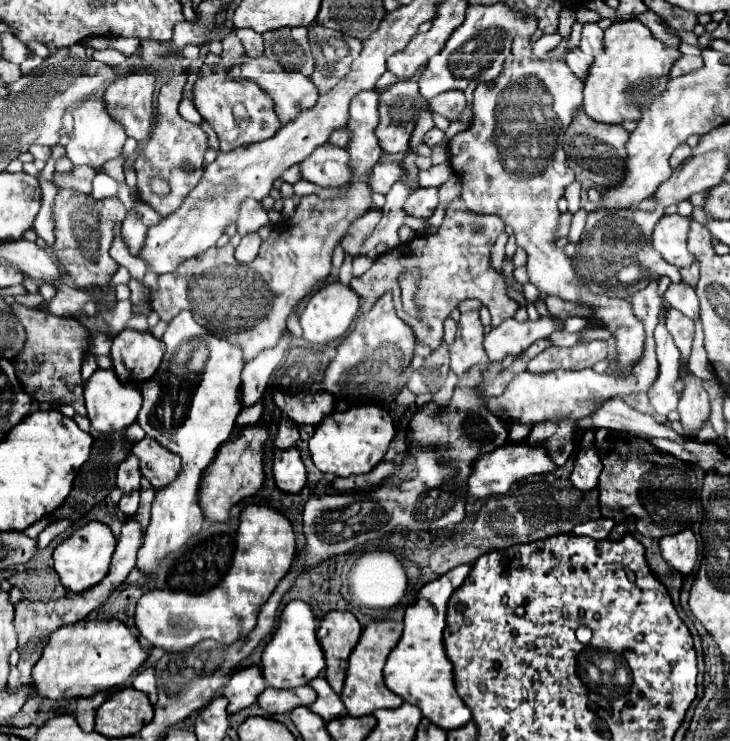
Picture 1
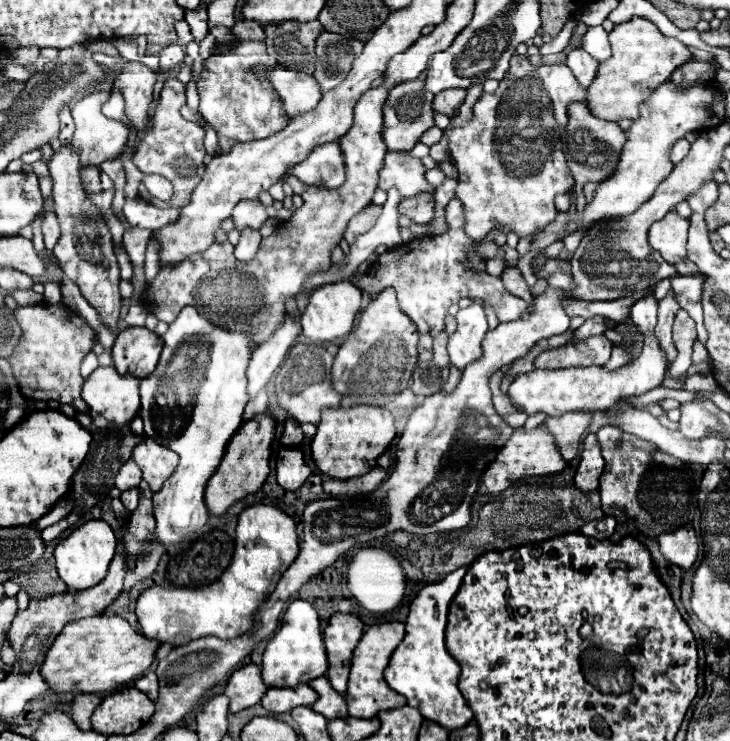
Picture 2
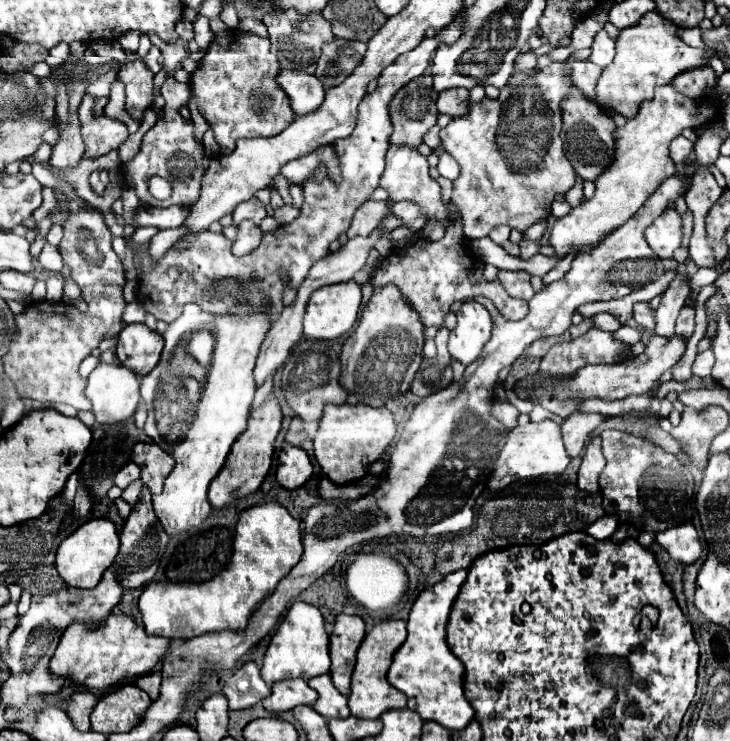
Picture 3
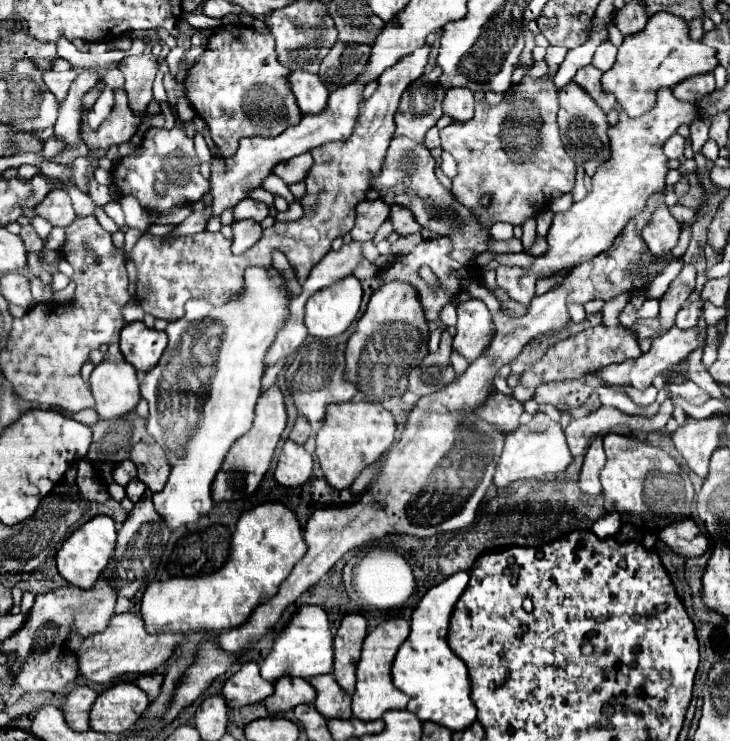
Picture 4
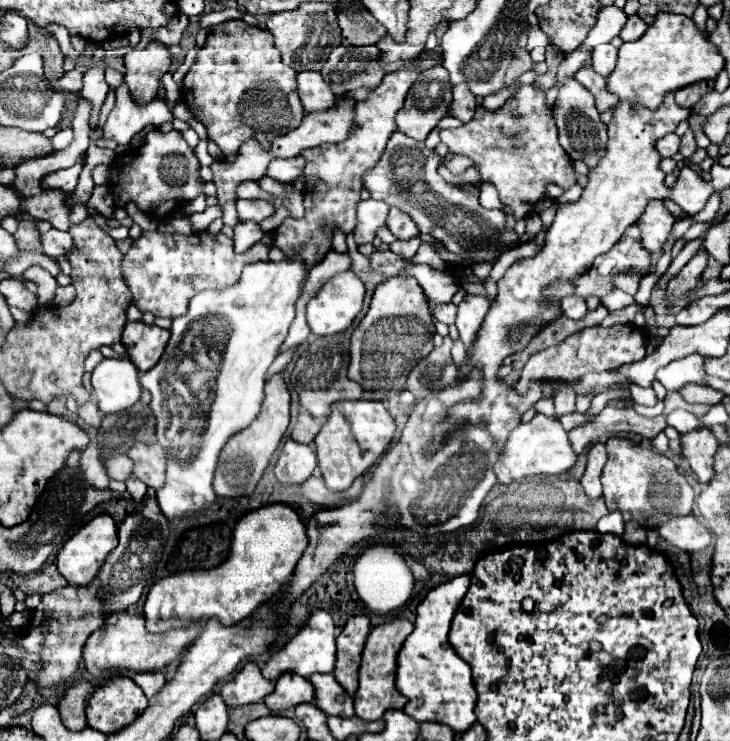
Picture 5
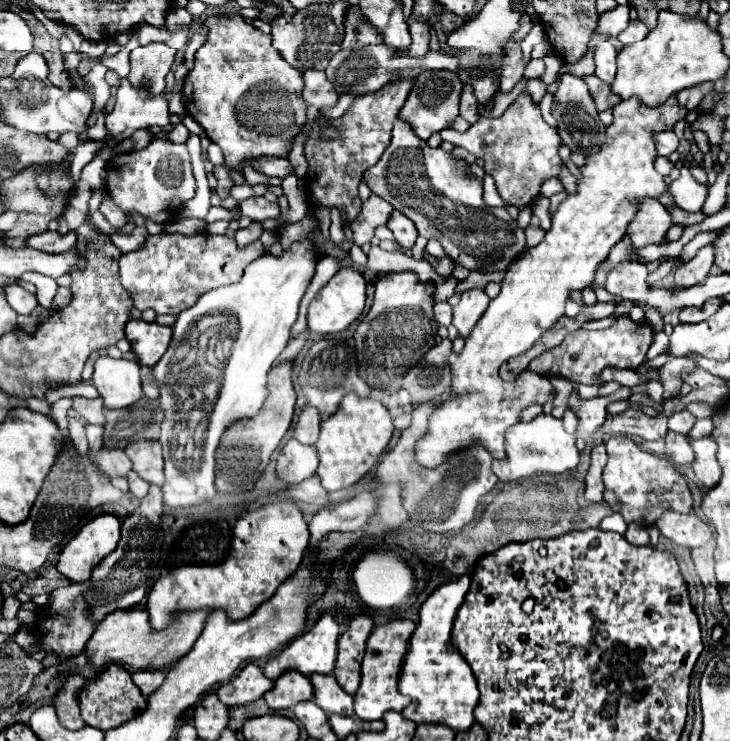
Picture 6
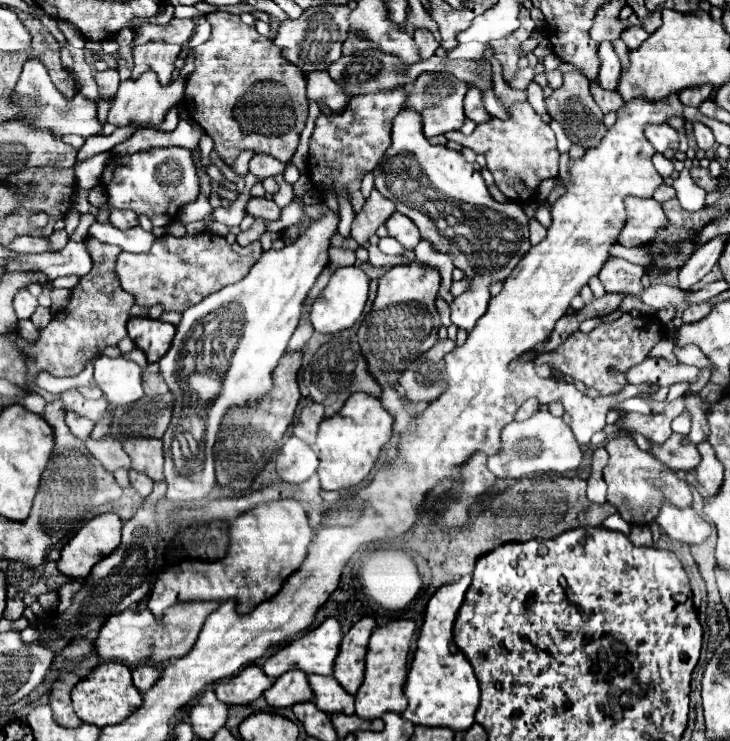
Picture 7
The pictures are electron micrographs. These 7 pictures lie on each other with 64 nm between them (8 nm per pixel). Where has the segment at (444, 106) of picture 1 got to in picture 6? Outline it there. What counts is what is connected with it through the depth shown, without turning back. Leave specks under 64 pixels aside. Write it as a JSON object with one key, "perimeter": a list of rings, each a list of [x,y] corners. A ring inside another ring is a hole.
{"perimeter":[[[470,84],[464,86],[464,92],[462,92],[462,98],[460,98],[460,116],[466,118],[470,124],[474,124],[478,120],[478,100],[474,96],[474,90]]]}

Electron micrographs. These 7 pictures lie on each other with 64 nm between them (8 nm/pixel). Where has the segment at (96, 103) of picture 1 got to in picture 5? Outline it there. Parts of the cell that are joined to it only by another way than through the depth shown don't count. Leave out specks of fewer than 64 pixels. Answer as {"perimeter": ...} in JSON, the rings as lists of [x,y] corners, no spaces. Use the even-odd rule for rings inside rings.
{"perimeter":[[[124,82],[116,90],[116,96],[116,106],[104,124],[104,138],[114,140],[116,144],[128,144],[132,136],[144,128],[160,128],[162,124],[172,122],[172,112],[160,98],[154,98],[150,104],[140,106],[132,100],[130,90]]]}

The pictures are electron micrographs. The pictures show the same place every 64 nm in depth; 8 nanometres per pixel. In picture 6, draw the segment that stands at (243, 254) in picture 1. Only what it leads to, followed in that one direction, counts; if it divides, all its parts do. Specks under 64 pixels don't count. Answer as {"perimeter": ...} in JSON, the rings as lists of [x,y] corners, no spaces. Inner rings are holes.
{"perimeter":[[[252,222],[248,228],[244,228],[244,230],[238,230],[238,232],[236,232],[236,244],[238,244],[240,248],[244,248],[244,246],[248,246],[248,244],[256,242],[256,240],[260,238],[260,234],[262,234],[262,232],[264,232],[262,224],[260,224],[260,222]]]}

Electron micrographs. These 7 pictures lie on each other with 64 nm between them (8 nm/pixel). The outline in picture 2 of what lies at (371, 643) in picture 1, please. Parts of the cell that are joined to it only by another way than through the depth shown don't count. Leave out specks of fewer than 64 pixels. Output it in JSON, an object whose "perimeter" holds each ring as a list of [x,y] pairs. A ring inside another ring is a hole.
{"perimeter":[[[384,622],[384,624],[374,624],[370,626],[364,636],[360,638],[354,658],[352,658],[352,668],[350,668],[350,680],[348,680],[348,692],[346,692],[346,702],[348,702],[348,714],[354,718],[372,718],[382,710],[390,708],[400,708],[406,704],[404,696],[388,688],[384,680],[384,668],[390,662],[392,652],[404,638],[404,624],[402,622]]]}

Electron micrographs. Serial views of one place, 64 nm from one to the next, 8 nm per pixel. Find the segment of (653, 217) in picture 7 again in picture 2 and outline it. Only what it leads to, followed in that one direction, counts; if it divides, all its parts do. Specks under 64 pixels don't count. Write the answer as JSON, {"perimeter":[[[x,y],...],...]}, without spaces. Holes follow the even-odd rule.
{"perimeter":[[[674,210],[668,212],[662,220],[654,222],[648,230],[650,246],[660,252],[660,256],[668,264],[676,264],[680,258],[686,256],[686,234],[688,234],[688,220],[680,218]]]}

